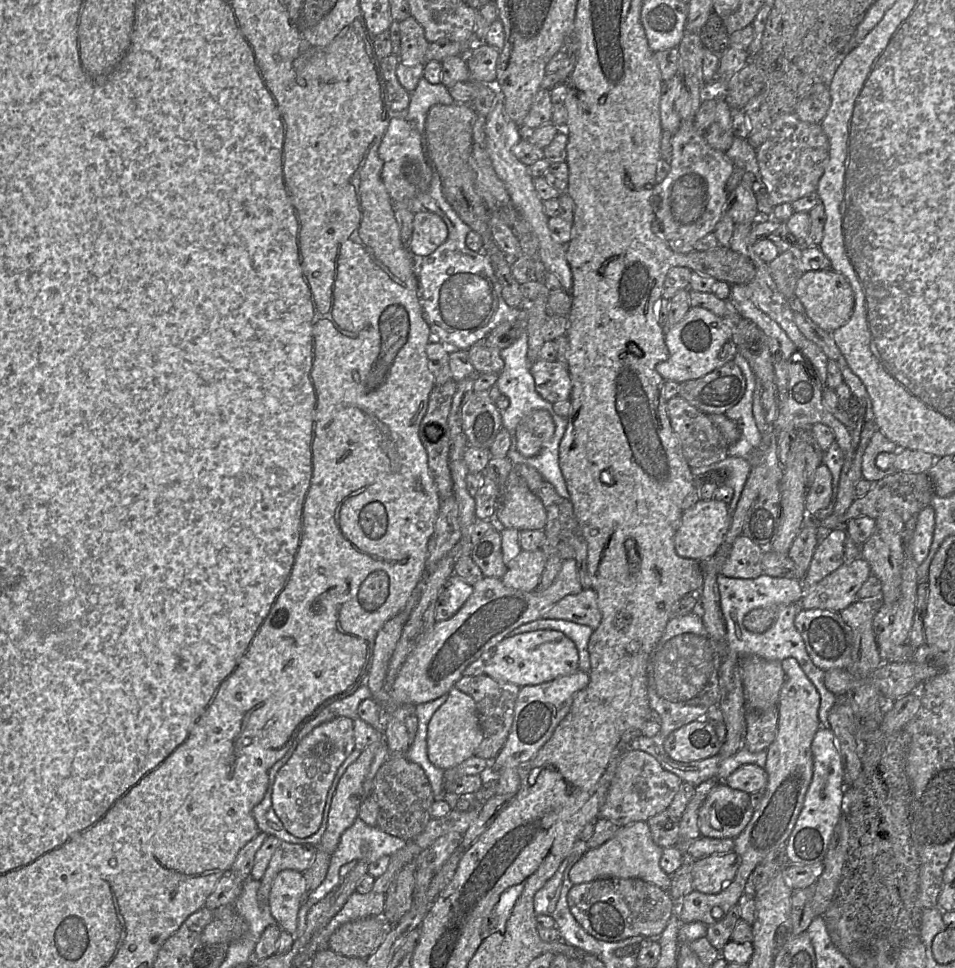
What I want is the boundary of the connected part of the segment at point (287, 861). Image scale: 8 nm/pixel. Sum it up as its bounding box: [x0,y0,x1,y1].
[258,841,318,903]

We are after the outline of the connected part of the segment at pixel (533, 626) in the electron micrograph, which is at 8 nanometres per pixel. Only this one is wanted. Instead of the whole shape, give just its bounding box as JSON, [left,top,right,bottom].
[509,619,594,673]

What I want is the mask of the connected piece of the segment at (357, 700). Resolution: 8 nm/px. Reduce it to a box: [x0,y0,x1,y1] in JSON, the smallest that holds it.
[301,684,372,737]

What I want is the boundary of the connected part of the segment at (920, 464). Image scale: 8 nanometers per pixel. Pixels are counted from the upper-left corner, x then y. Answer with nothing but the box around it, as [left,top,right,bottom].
[877,447,936,473]

